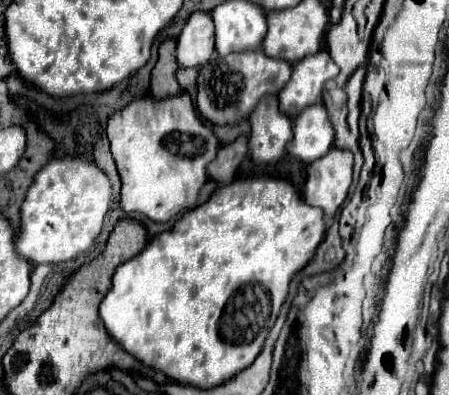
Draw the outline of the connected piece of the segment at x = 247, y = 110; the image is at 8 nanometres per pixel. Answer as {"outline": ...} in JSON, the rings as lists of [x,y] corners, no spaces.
{"outline":[[[263,51],[231,53],[231,57],[217,57],[201,67],[197,81],[197,111],[203,119],[223,125],[247,119],[263,95],[279,93],[291,77],[287,61],[275,61]]]}

